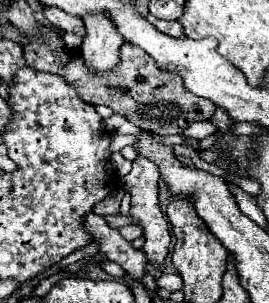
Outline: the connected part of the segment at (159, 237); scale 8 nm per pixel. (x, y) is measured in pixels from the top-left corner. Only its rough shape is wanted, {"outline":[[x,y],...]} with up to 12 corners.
{"outline":[[138,156],[119,178],[132,184],[130,216],[108,216],[112,228],[140,220],[152,264],[168,254],[170,230],[158,206],[156,164]]}

